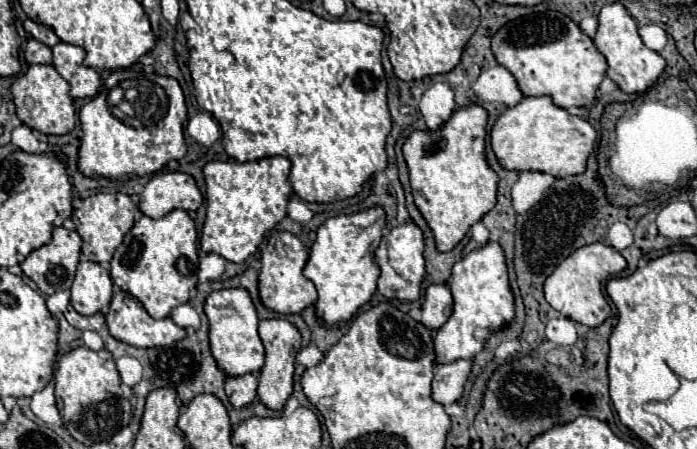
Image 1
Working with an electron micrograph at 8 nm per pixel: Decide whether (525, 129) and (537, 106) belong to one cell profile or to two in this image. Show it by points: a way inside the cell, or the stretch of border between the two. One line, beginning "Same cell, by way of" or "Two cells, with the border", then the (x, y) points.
Same cell, by way of (531, 118)

